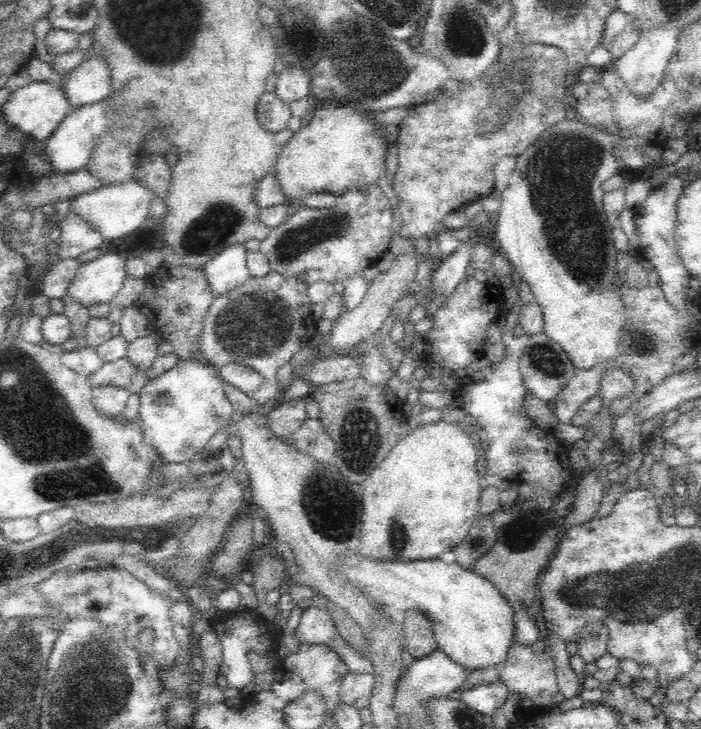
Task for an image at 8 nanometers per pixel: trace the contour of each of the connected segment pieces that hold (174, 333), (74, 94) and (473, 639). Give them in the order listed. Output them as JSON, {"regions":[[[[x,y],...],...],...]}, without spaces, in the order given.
{"regions":[[[[164,264],[162,268],[158,268],[158,272],[146,276],[146,288],[140,294],[138,302],[134,302],[134,306],[142,312],[142,316],[148,320],[150,328],[154,330],[154,334],[162,336],[164,342],[172,344],[176,350],[176,356],[180,360],[198,360],[206,366],[212,366],[210,362],[204,360],[202,352],[200,352],[200,344],[202,344],[202,330],[204,330],[204,320],[208,316],[208,310],[214,302],[214,294],[208,286],[204,268],[190,268],[190,266],[168,266]]],[[[98,56],[82,62],[82,66],[64,74],[58,82],[72,108],[92,106],[106,100],[106,96],[112,90],[110,84],[112,84],[110,68]]],[[[352,556],[350,562],[340,564],[340,574],[392,612],[422,612],[434,626],[438,650],[468,672],[504,666],[510,648],[516,644],[516,612],[498,586],[456,562],[444,564],[438,558],[422,562],[382,562]]]]}

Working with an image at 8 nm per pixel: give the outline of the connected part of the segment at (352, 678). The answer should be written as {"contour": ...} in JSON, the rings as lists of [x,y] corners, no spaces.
{"contour":[[[346,674],[340,688],[342,704],[354,706],[358,710],[370,706],[372,692],[374,692],[374,674]]]}

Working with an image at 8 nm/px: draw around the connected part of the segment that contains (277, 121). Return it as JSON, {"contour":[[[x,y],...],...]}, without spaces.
{"contour":[[[264,92],[258,102],[258,120],[266,132],[278,134],[288,128],[290,122],[290,104],[282,102],[274,92]]]}

